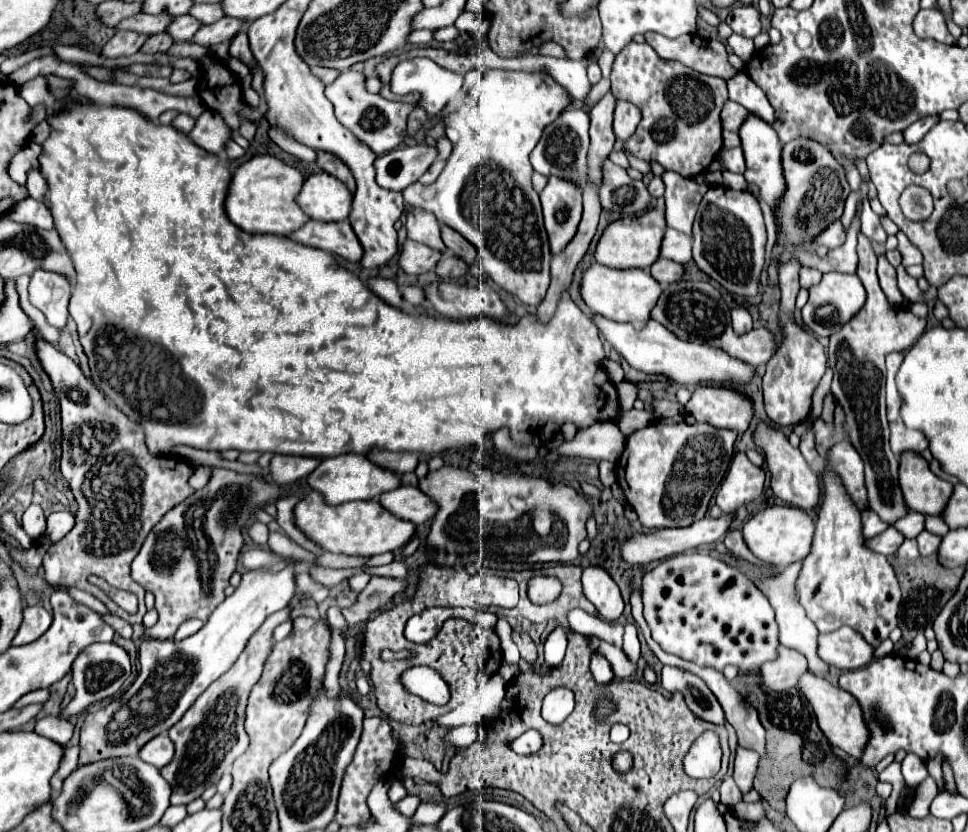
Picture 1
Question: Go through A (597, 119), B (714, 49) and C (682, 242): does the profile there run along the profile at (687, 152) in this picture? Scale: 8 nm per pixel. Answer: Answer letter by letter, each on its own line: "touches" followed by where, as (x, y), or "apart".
A: touches (613, 94)
B: touches (683, 64)
C: apart

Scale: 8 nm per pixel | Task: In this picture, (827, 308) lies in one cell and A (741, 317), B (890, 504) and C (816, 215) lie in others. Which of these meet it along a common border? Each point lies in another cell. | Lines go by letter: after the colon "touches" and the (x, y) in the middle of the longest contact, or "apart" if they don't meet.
A: apart
B: touches (858, 310)
C: apart

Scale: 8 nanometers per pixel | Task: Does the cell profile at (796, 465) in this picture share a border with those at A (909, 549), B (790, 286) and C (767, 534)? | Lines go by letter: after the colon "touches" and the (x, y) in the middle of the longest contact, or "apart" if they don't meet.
A: apart
B: touches (773, 424)
C: touches (793, 505)

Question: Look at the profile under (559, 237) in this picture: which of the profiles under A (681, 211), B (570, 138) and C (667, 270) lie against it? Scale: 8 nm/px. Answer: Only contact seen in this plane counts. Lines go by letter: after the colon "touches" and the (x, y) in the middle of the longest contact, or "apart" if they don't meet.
A: apart
B: touches (567, 179)
C: apart

